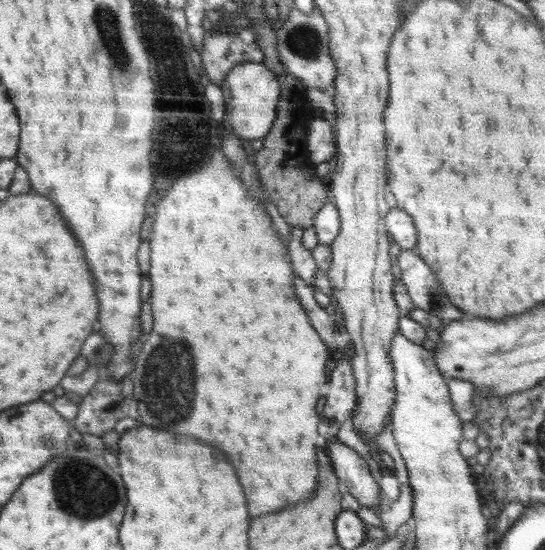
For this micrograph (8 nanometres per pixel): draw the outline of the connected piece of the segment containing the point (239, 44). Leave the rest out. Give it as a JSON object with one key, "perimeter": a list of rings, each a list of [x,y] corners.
{"perimeter":[[[205,33],[201,60],[211,83],[221,87],[225,76],[237,64],[259,60],[263,63],[264,52],[257,44],[248,44],[230,33]]]}

